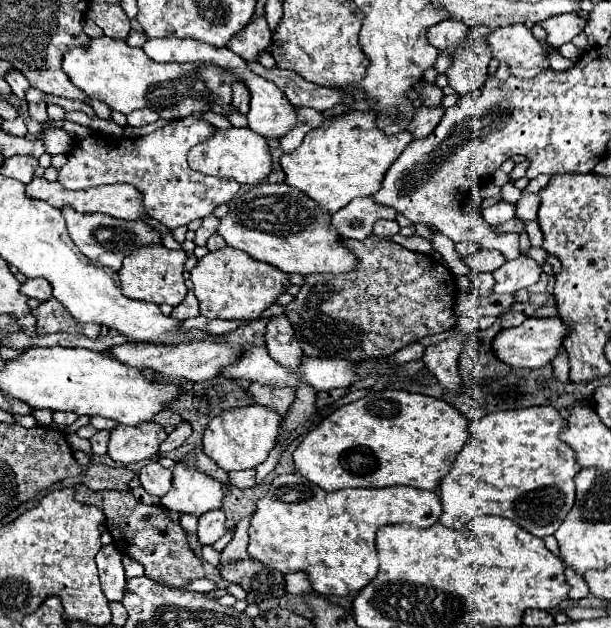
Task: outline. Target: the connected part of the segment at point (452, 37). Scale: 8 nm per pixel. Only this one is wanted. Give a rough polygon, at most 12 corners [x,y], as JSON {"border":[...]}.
{"border":[[448,19],[428,27],[426,37],[436,49],[462,41],[468,25]]}

